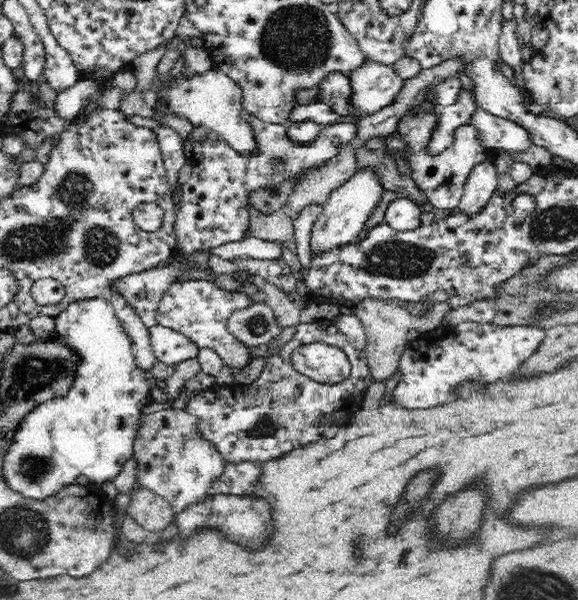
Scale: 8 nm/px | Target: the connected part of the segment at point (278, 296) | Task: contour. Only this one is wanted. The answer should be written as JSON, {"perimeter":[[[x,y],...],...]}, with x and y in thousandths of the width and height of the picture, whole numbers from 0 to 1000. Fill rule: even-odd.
{"perimeter":[[[431,462],[431,467],[445,472],[458,485],[460,508],[469,515],[476,537],[491,548],[495,543],[512,543],[517,540],[517,515],[500,500],[497,487],[490,482],[457,470],[450,463]]]}

